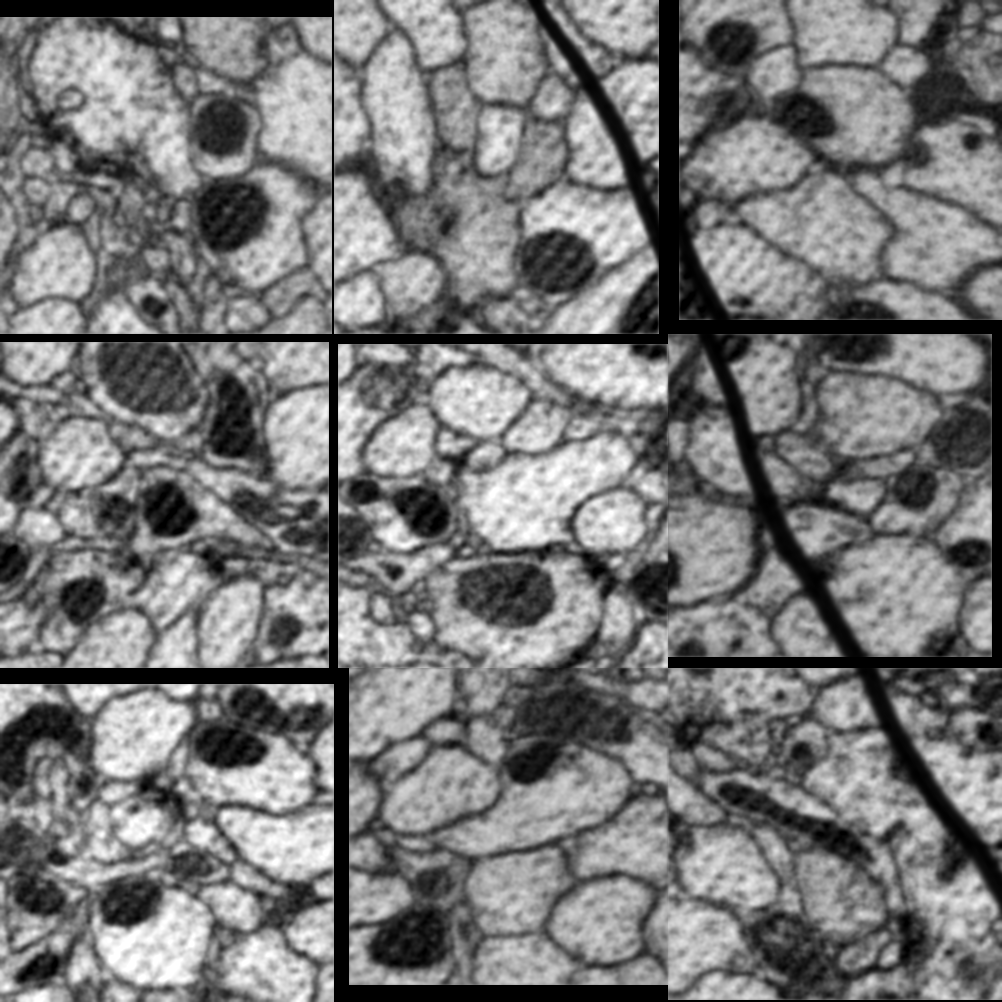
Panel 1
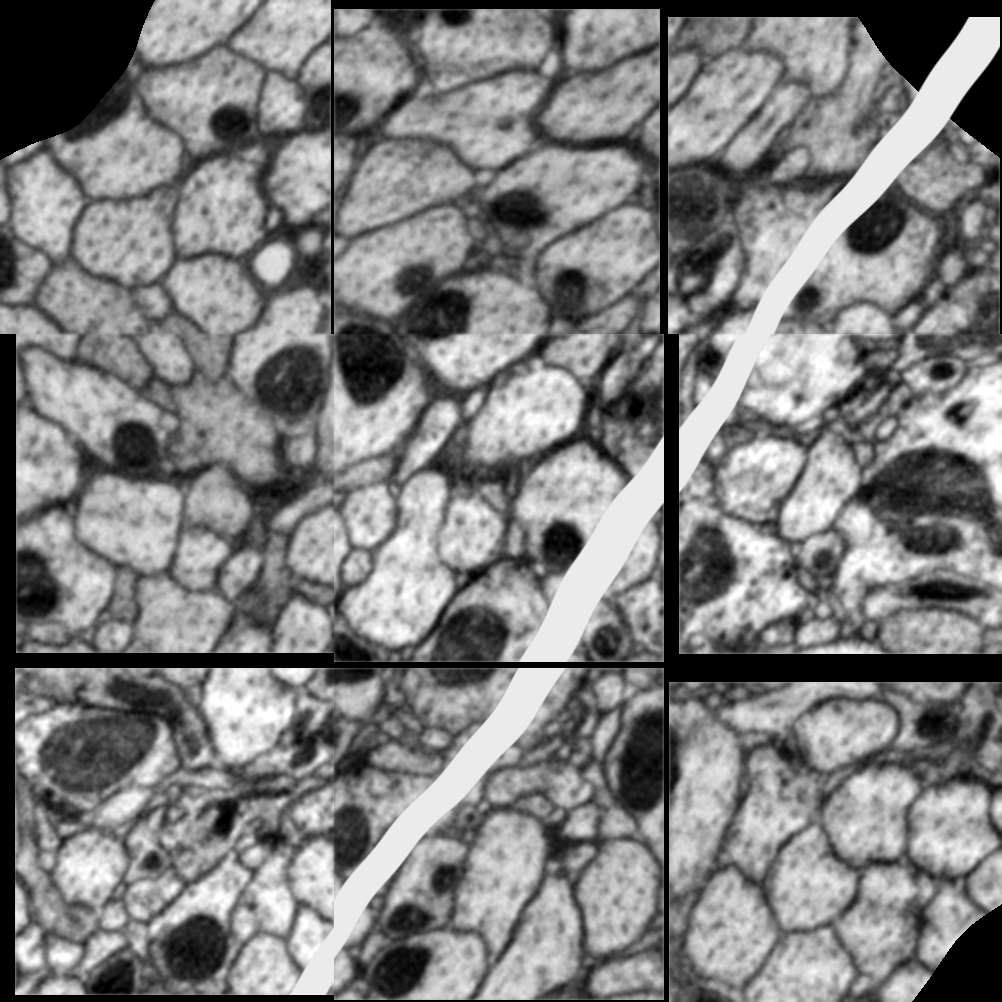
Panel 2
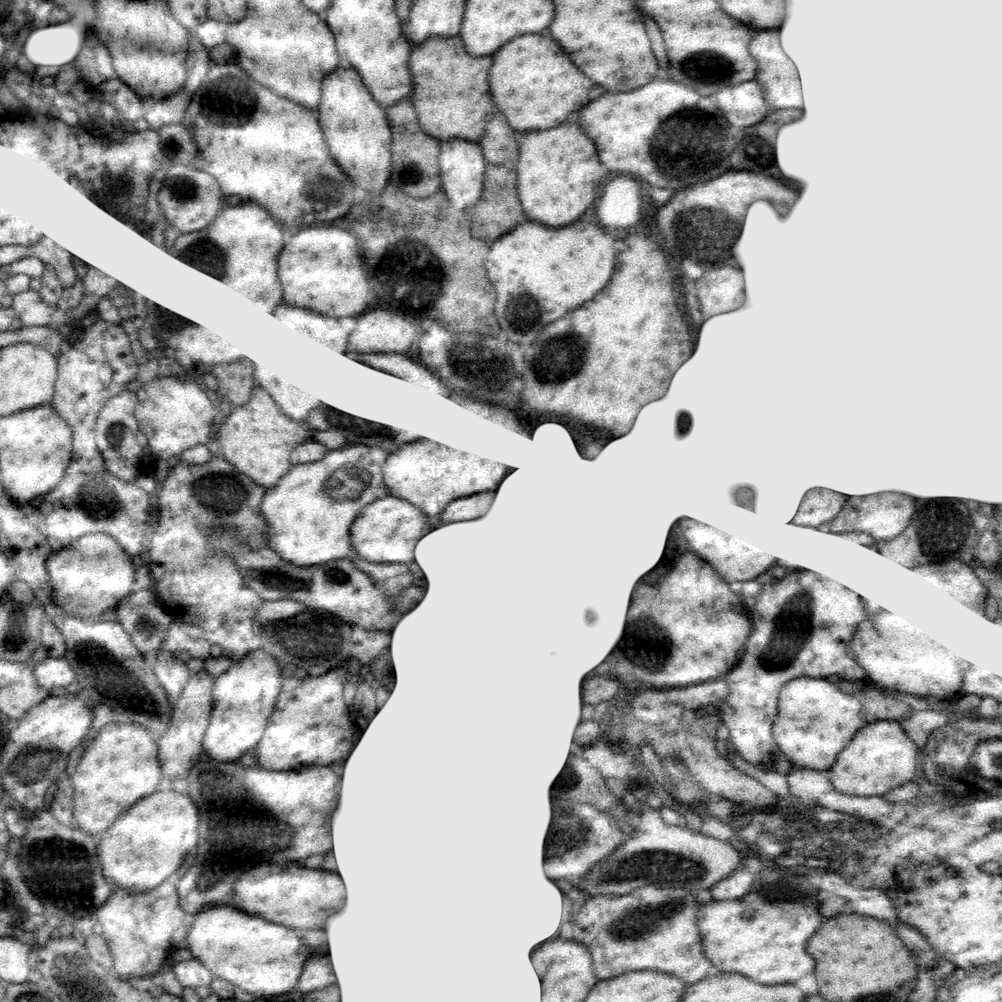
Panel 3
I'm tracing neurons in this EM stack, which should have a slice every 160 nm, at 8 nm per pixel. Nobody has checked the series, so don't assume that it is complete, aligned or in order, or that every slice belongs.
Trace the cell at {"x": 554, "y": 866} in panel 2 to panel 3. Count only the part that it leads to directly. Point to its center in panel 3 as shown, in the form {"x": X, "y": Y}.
{"x": 262, "y": 958}

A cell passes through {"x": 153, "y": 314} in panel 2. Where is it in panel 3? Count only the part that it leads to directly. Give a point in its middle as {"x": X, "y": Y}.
{"x": 500, "y": 146}

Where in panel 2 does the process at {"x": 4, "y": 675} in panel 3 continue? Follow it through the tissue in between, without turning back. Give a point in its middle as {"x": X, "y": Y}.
{"x": 62, "y": 955}

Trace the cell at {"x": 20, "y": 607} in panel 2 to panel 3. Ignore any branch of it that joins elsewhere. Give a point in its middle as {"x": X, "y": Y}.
{"x": 227, "y": 276}

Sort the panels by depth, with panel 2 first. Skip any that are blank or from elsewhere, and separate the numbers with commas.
2, 1, 3

